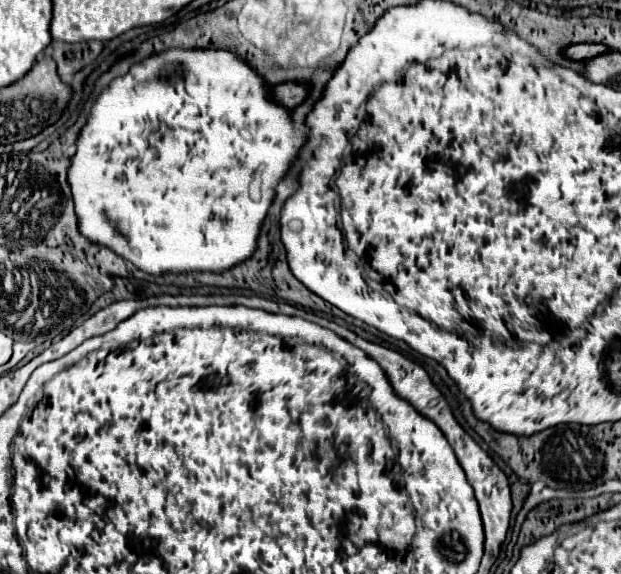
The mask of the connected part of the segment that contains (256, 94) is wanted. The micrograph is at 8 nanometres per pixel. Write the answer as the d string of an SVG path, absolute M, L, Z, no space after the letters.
M165 50L153 54L141 64L135 64L129 74L115 78L111 86L97 98L89 122L83 128L77 151L67 172L68 184L73 194L75 212L79 216L79 230L93 242L103 242L107 248L115 250L125 260L131 260L139 270L149 274L163 272L223 272L235 264L249 259L257 248L257 236L261 222L271 206L277 182L283 178L291 162L295 160L299 148L305 144L305 134L295 130L289 110L269 100L269 88L263 78L237 54L227 50Z

